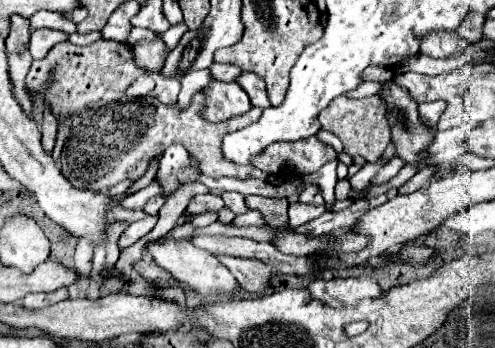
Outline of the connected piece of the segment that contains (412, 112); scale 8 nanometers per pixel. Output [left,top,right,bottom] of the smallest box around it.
[382,82,434,164]

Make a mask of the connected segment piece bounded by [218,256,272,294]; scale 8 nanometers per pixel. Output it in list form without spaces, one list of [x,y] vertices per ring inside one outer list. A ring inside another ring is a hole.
[[[218,256],[218,260],[234,274],[240,286],[250,294],[260,294],[270,286],[272,270],[260,260],[244,260],[232,256]]]

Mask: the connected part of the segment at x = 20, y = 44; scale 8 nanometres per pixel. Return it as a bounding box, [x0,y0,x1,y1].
[6,16,30,54]

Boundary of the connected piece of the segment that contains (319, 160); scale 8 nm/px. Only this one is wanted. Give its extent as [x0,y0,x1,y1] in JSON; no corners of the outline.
[254,136,338,178]

